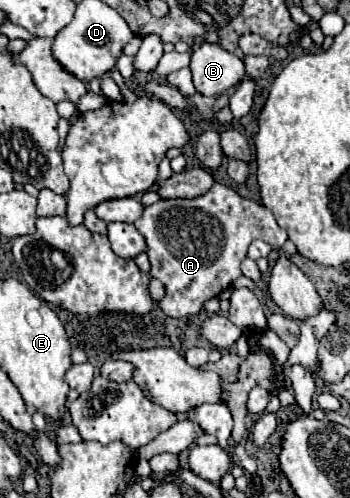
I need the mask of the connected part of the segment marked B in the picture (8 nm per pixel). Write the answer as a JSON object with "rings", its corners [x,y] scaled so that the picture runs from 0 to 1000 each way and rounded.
{"rings":[[[574,88],[557,96],[540,137],[551,145],[557,181],[580,193],[631,193],[700,149],[694,120],[620,96],[620,88]]]}

